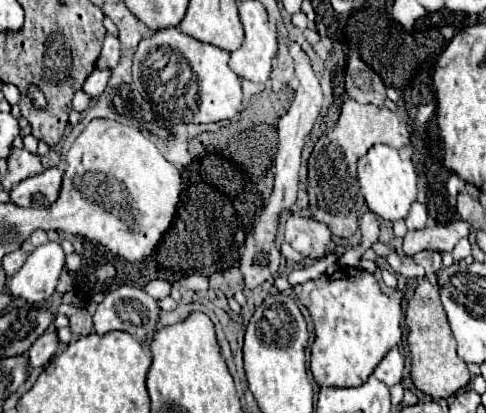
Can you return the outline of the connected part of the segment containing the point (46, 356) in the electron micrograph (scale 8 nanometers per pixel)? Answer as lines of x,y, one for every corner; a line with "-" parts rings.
50,327
44,335
40,335
34,345
28,351
28,363
30,367
44,367
56,353
58,349
58,337
56,337
56,329

